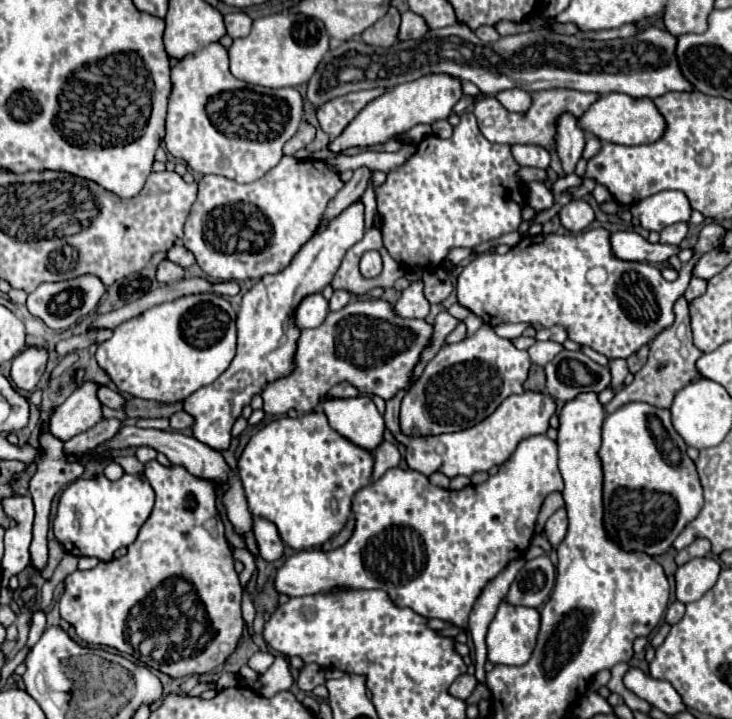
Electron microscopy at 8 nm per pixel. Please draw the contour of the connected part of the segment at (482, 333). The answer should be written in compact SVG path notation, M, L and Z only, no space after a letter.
M484 324L472 338L458 344L444 344L428 362L422 376L402 400L400 432L406 436L426 436L470 428L490 416L508 396L522 394L528 370L528 352L516 350L510 340L496 336Z

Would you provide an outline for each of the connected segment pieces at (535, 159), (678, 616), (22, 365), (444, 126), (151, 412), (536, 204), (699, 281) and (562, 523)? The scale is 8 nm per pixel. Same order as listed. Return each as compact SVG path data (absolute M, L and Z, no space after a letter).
M514 144L510 146L514 160L520 166L534 166L534 168L548 168L550 154L546 148L536 144Z
M679 601L670 604L665 613L665 622L668 624L678 623L684 616L685 609L685 605Z
M28 346L12 360L12 382L22 390L34 390L46 370L48 348Z
M445 120L437 121L432 125L433 133L440 138L448 139L453 134L453 127Z
M128 398L126 400L126 414L128 416L138 416L138 418L170 418L174 412L182 408L182 402L174 404L162 404L162 402L152 402L152 400L142 400L142 398Z
M526 182L526 202L536 212L542 212L554 204L554 196L544 182Z
M692 278L690 284L688 284L688 288L686 288L686 294L684 294L686 300L694 300L696 296L704 294L706 286L708 286L708 282L704 282L704 278Z
M560 508L556 514L552 514L544 526L544 534L548 538L548 542L552 544L552 548L556 548L564 536L566 536L566 530L568 530L568 518L566 518L566 510Z

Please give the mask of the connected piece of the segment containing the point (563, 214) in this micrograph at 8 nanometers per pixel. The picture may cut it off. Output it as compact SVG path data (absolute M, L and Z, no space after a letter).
M572 199L560 210L560 224L570 232L580 232L594 222L594 210L583 199Z

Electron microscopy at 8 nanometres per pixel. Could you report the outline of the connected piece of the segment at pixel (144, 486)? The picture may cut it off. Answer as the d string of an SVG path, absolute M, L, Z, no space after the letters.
M104 474L96 478L78 478L70 482L60 500L54 516L54 534L68 554L94 556L100 562L110 562L114 552L130 546L140 526L148 520L154 506L154 490L144 474L124 474L120 480L110 482Z

